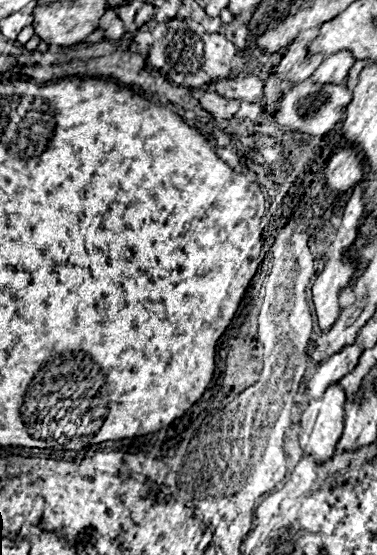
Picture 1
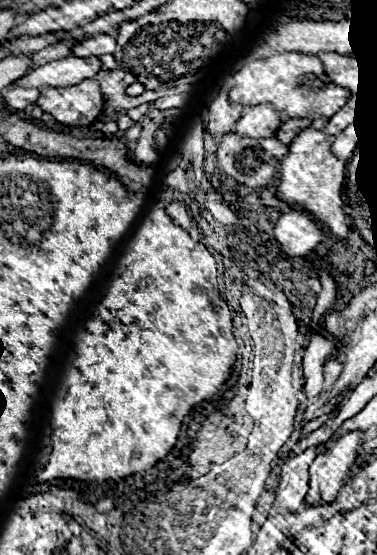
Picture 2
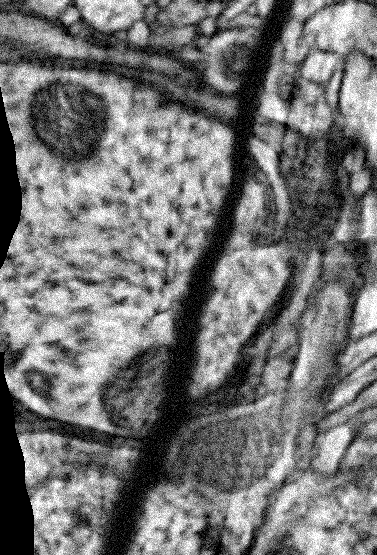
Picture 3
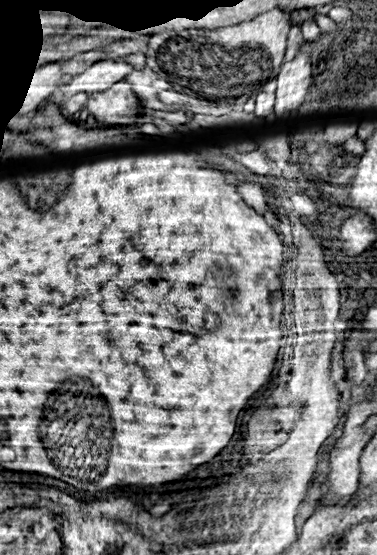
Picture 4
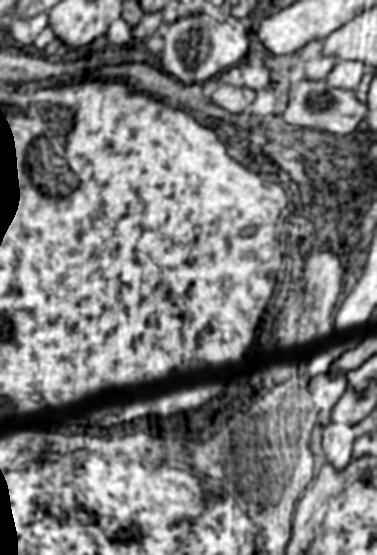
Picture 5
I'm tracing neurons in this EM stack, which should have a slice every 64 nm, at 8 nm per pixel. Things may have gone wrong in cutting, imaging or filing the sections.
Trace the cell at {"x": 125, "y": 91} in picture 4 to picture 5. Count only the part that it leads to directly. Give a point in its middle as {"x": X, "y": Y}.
{"x": 80, "y": 23}

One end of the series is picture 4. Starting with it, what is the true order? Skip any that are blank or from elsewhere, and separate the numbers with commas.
4, 2, 1, 5, 3

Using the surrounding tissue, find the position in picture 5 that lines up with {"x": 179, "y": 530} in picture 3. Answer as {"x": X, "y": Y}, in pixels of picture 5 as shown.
{"x": 233, "y": 554}

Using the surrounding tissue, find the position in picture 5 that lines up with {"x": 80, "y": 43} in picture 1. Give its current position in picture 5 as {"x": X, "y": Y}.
{"x": 97, "y": 46}

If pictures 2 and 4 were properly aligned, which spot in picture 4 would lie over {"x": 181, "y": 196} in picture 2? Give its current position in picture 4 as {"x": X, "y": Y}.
{"x": 257, "y": 177}

